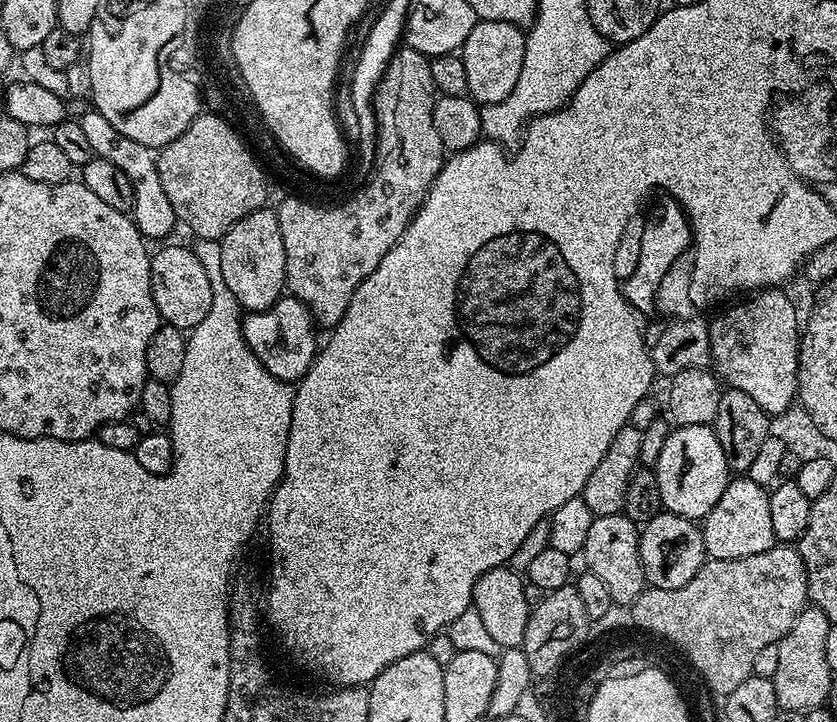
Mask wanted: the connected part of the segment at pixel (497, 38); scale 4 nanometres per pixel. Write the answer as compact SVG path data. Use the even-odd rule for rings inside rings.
M477 19L474 30L470 30L470 38L466 38L462 49L468 95L477 105L502 102L506 94L514 90L518 74L522 74L522 58L526 54L525 39L526 32L521 25Z

